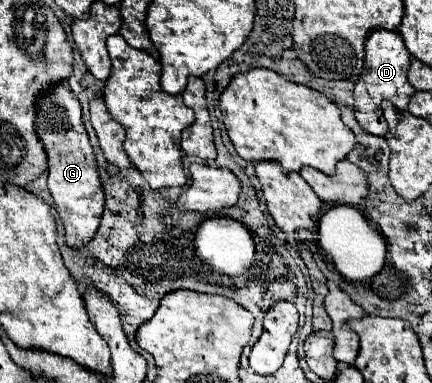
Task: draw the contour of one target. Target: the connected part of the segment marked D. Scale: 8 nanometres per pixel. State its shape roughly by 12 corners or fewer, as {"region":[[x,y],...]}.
{"region":[[375,30],[355,84],[355,118],[387,134],[381,102],[407,108],[411,54],[403,36]]}

